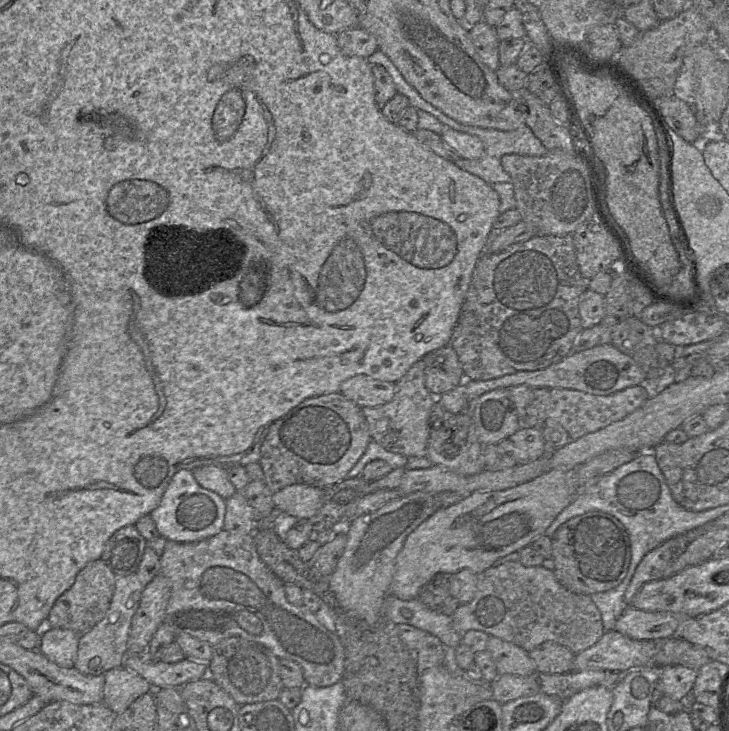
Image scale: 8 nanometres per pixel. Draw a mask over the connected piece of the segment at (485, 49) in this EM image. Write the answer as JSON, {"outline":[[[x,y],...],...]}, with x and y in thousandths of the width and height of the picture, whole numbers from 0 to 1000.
{"outline":[[[658,29],[645,36],[642,41],[660,83],[674,96],[680,97],[686,92],[684,60],[687,57],[680,38]]]}

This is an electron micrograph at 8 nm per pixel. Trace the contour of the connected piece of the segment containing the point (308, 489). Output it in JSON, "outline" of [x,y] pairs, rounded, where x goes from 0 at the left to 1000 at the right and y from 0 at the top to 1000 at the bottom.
{"outline":[[[402,662],[374,674],[373,683],[381,700],[421,711],[442,692],[443,669],[421,662]]]}

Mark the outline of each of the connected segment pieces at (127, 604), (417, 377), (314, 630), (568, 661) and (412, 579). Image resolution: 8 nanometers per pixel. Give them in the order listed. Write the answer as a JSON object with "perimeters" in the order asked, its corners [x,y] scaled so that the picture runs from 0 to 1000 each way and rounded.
{"perimeters":[[[[188,784],[160,788],[156,813],[144,844],[125,862],[110,869],[102,907],[102,912],[108,919],[121,925],[136,925],[155,914],[169,911],[174,897],[181,847],[191,829],[196,806],[198,800],[192,796]]],[[[572,494],[558,510],[543,523],[542,539],[536,549],[514,557],[497,557],[497,565],[505,580],[509,603],[514,603],[529,616],[556,625],[579,625],[586,621],[590,595],[590,572],[599,543],[588,536],[582,517],[583,498]]],[[[305,724],[298,731],[270,741],[248,743],[229,739],[225,755],[219,762],[219,784],[232,792],[235,803],[233,819],[228,832],[224,852],[232,858],[239,869],[258,867],[273,876],[285,878],[291,884],[310,873],[331,871],[358,881],[383,902],[394,902],[409,907],[416,917],[417,929],[421,937],[449,940],[468,932],[472,921],[472,885],[465,870],[461,866],[453,865],[438,852],[432,840],[422,834],[417,828],[405,828],[395,824],[391,814],[390,798],[357,765],[350,748],[347,732],[326,731]]],[[[746,878],[724,895],[739,922],[775,922],[786,918],[790,895],[763,878]]],[[[753,642],[731,657],[711,665],[686,672],[649,673],[636,679],[626,689],[598,698],[557,736],[543,762],[535,814],[556,822],[571,819],[578,803],[598,784],[623,785],[634,778],[642,778],[652,785],[658,785],[671,778],[682,765],[727,747],[731,739],[746,731],[790,676],[789,642]]]]}

